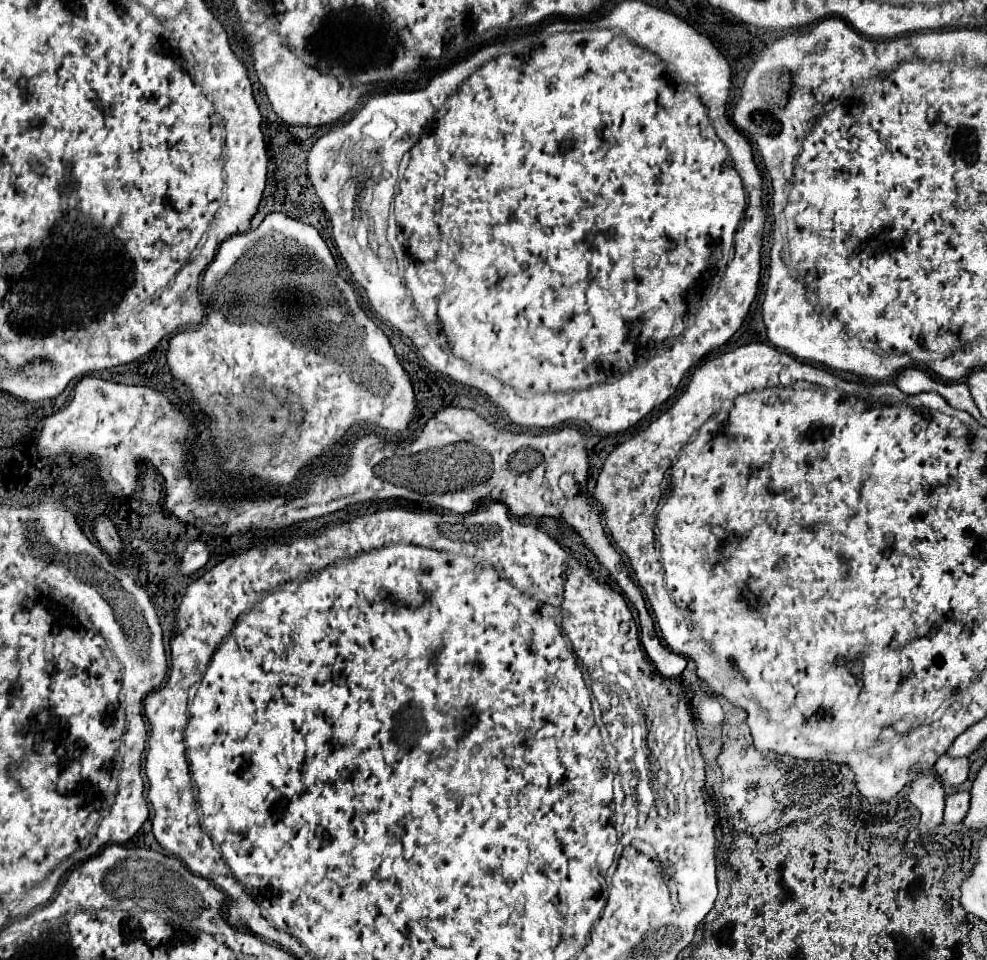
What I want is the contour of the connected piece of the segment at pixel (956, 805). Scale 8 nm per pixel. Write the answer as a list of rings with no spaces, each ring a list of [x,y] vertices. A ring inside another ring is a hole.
[[[953,792],[951,796],[945,798],[945,824],[959,822],[965,818],[969,810],[969,792]]]

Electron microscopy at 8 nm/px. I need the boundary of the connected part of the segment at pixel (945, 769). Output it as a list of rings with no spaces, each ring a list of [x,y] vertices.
[[[943,754],[935,762],[935,772],[947,786],[959,786],[967,780],[969,774],[969,760],[967,758],[949,758],[949,754]]]

